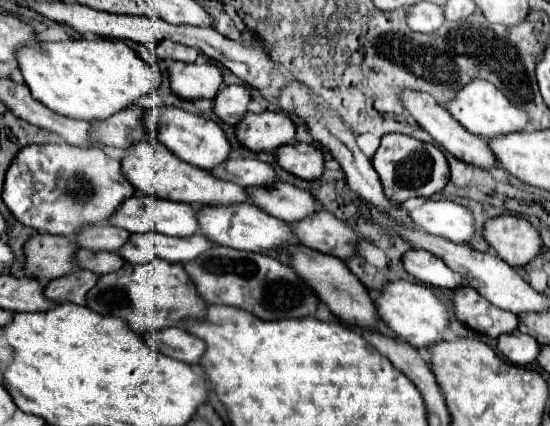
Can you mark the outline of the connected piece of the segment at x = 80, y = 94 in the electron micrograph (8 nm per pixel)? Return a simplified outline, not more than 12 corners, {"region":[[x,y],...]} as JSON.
{"region":[[122,41],[20,51],[32,97],[104,121],[162,83]]}

